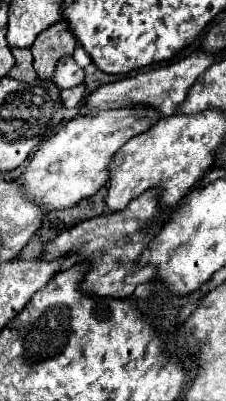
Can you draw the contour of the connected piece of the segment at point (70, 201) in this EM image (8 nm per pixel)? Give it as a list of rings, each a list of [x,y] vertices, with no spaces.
[[[132,105],[112,111],[100,111],[88,117],[74,117],[68,121],[54,137],[44,141],[34,157],[30,159],[28,167],[24,169],[22,177],[18,179],[24,193],[34,199],[42,207],[42,211],[58,211],[74,207],[80,199],[94,195],[100,187],[104,187],[110,179],[110,159],[114,153],[132,137],[148,131],[154,121],[160,119],[160,113],[152,107]]]

